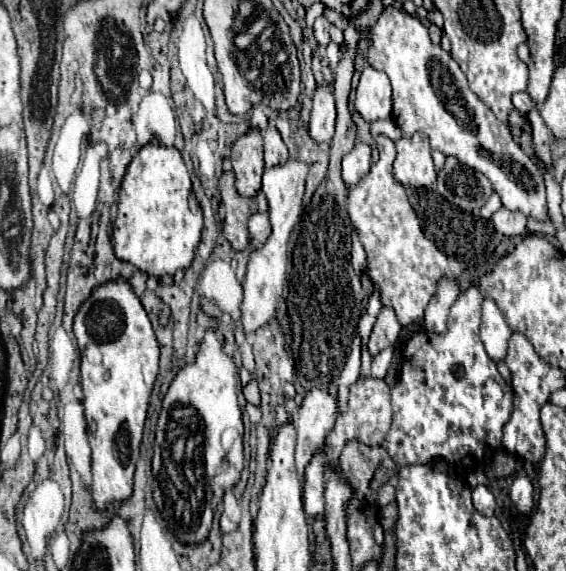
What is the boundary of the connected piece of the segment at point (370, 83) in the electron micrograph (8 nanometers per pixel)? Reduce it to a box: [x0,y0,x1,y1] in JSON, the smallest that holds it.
[355,67,391,121]

